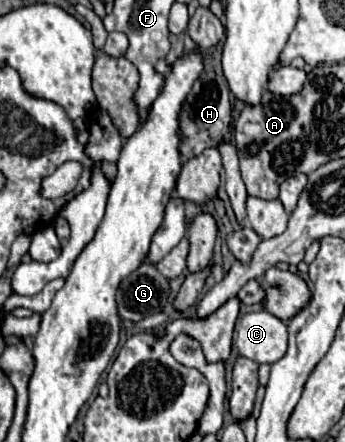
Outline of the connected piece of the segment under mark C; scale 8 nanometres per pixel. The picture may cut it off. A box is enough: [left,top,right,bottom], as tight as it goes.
[236,311,286,365]

